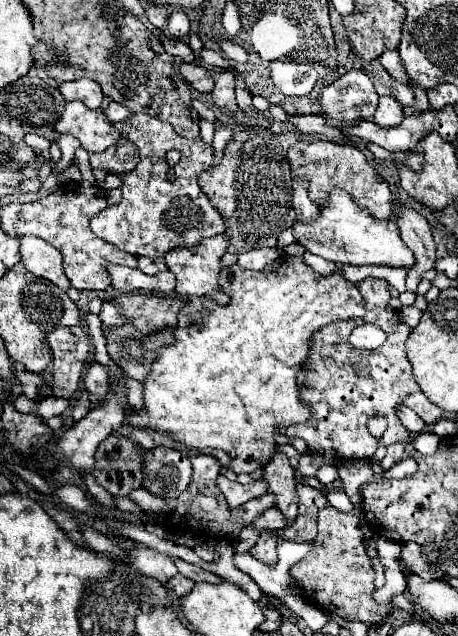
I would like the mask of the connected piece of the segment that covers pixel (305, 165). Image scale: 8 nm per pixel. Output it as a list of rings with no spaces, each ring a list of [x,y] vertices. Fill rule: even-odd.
[[[326,139],[298,141],[296,145],[288,149],[288,161],[290,161],[290,169],[294,177],[308,175],[310,179],[308,193],[310,193],[310,199],[316,201],[318,205],[326,201],[326,193],[330,189],[340,187],[346,193],[350,193],[354,201],[358,201],[358,205],[362,205],[364,209],[370,209],[370,213],[374,213],[374,217],[378,219],[388,219],[394,211],[394,197],[388,183],[382,177],[378,177],[376,169],[368,163],[368,159],[358,147],[340,145]]]

